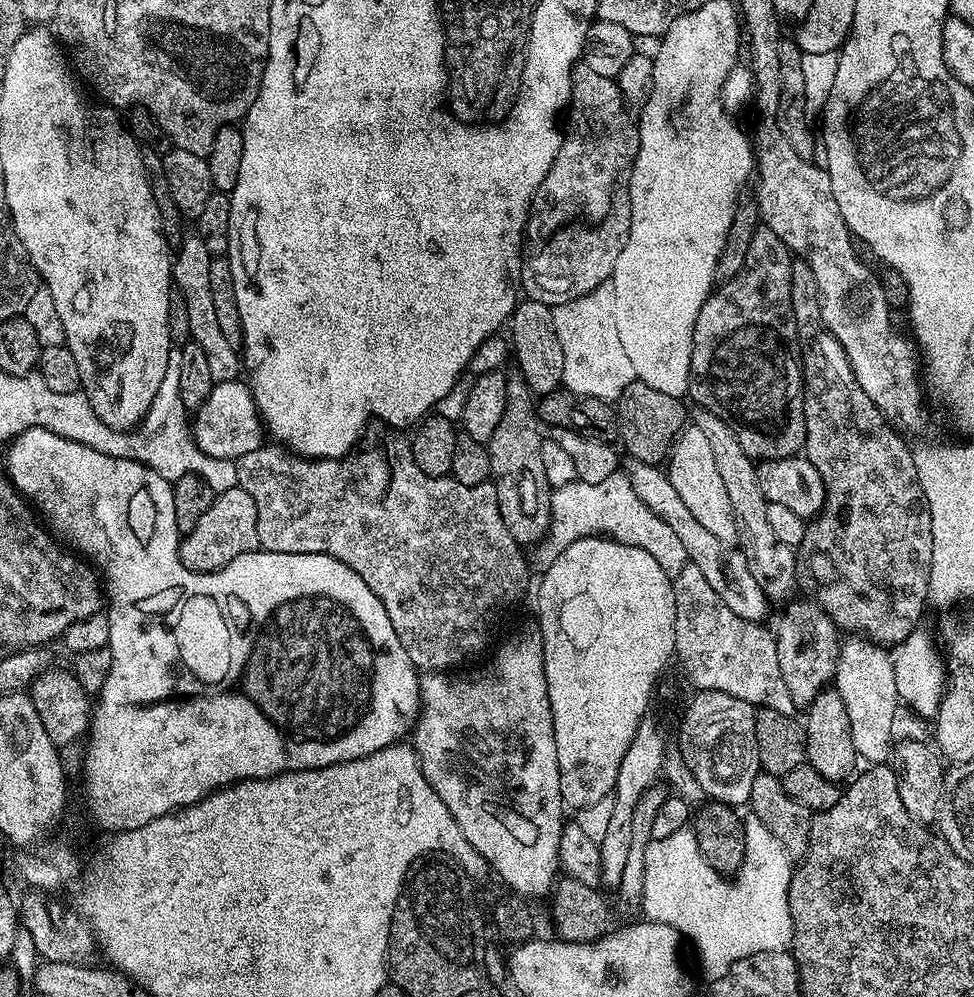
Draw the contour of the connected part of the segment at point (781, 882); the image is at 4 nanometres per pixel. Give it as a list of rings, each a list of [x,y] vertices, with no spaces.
[[[688,826],[670,834],[670,838],[652,839],[644,857],[646,882],[642,901],[643,915],[656,924],[668,924],[675,932],[679,932],[685,941],[692,940],[709,981],[722,978],[722,974],[726,974],[730,966],[734,966],[734,962],[742,958],[759,952],[782,952],[791,945],[792,919],[788,905],[788,891],[793,873],[791,867],[783,868],[782,865],[772,862],[764,864],[762,870],[750,870],[750,866],[745,862],[734,878],[721,875],[700,853],[698,839],[693,829]]]

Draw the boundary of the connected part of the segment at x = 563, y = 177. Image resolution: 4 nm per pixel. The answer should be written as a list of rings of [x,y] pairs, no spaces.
[[[583,62],[577,64],[572,72],[572,99],[566,109],[567,116],[568,124],[566,120],[558,158],[554,158],[550,174],[546,174],[538,186],[532,209],[528,211],[526,247],[519,271],[523,295],[530,300],[543,300],[552,306],[585,296],[598,285],[611,281],[618,254],[622,254],[630,234],[630,178],[640,145],[640,129],[633,113],[624,103],[619,83],[602,78]]]

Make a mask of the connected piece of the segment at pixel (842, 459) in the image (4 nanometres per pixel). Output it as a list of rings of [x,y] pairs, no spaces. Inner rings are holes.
[[[793,259],[792,277],[790,278],[790,302],[796,315],[796,332],[800,335],[800,367],[804,370],[804,417],[806,418],[806,438],[802,449],[803,455],[818,470],[824,483],[824,508],[805,527],[804,537],[796,553],[796,582],[807,599],[815,602],[826,614],[832,617],[836,627],[848,634],[859,634],[865,640],[873,640],[881,646],[899,646],[917,631],[920,615],[924,612],[924,603],[929,603],[928,583],[930,582],[930,566],[932,565],[932,543],[934,534],[930,526],[930,510],[924,497],[924,491],[918,478],[918,470],[914,466],[912,448],[903,440],[901,433],[882,415],[878,406],[870,402],[866,390],[858,386],[854,378],[854,370],[850,370],[850,362],[846,358],[846,350],[831,336],[820,317],[820,295],[818,281],[814,279],[814,270],[810,270],[807,260]]]

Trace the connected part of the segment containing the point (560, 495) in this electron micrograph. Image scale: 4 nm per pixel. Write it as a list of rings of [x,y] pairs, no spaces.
[[[623,471],[610,474],[610,478],[602,482],[591,484],[576,480],[573,484],[555,489],[552,493],[552,515],[554,519],[539,549],[545,565],[552,564],[556,555],[566,550],[566,546],[570,546],[570,542],[579,536],[593,534],[603,534],[613,540],[621,540],[623,544],[646,550],[646,554],[654,557],[654,562],[658,562],[658,566],[662,566],[662,570],[666,570],[666,574],[673,578],[690,562],[677,535],[638,498],[630,478]]]

